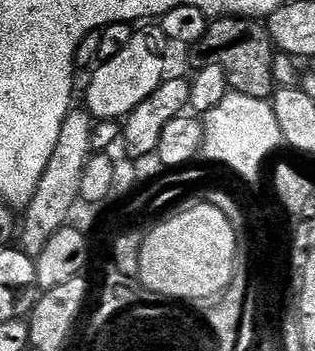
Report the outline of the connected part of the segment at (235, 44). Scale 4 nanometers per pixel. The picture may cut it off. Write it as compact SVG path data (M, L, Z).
M222 16L208 24L202 44L216 45L220 49L217 63L223 71L227 84L234 92L264 99L274 94L277 86L273 79L273 46L271 35L258 20L249 17Z

